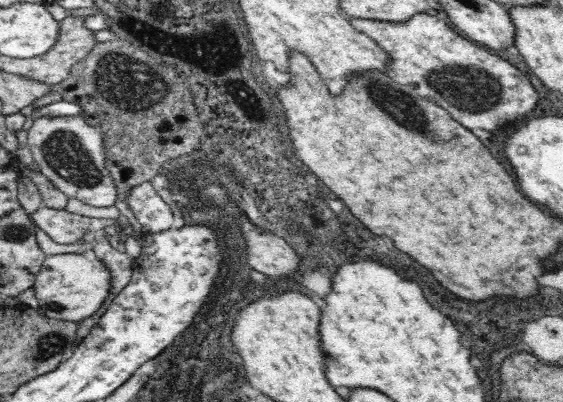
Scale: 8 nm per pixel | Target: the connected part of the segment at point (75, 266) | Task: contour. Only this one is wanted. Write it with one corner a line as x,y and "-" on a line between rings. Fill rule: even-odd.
56,254
47,256
32,289
38,300
37,311
51,319
72,321
79,324
94,315
104,299
110,295
110,272
95,254

